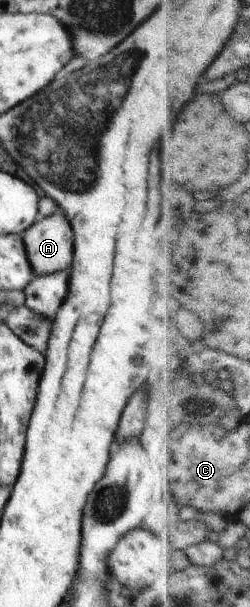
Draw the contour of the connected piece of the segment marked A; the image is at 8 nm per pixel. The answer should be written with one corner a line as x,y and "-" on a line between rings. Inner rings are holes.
59,212
39,218
22,234
35,278
65,270
73,260
73,232

